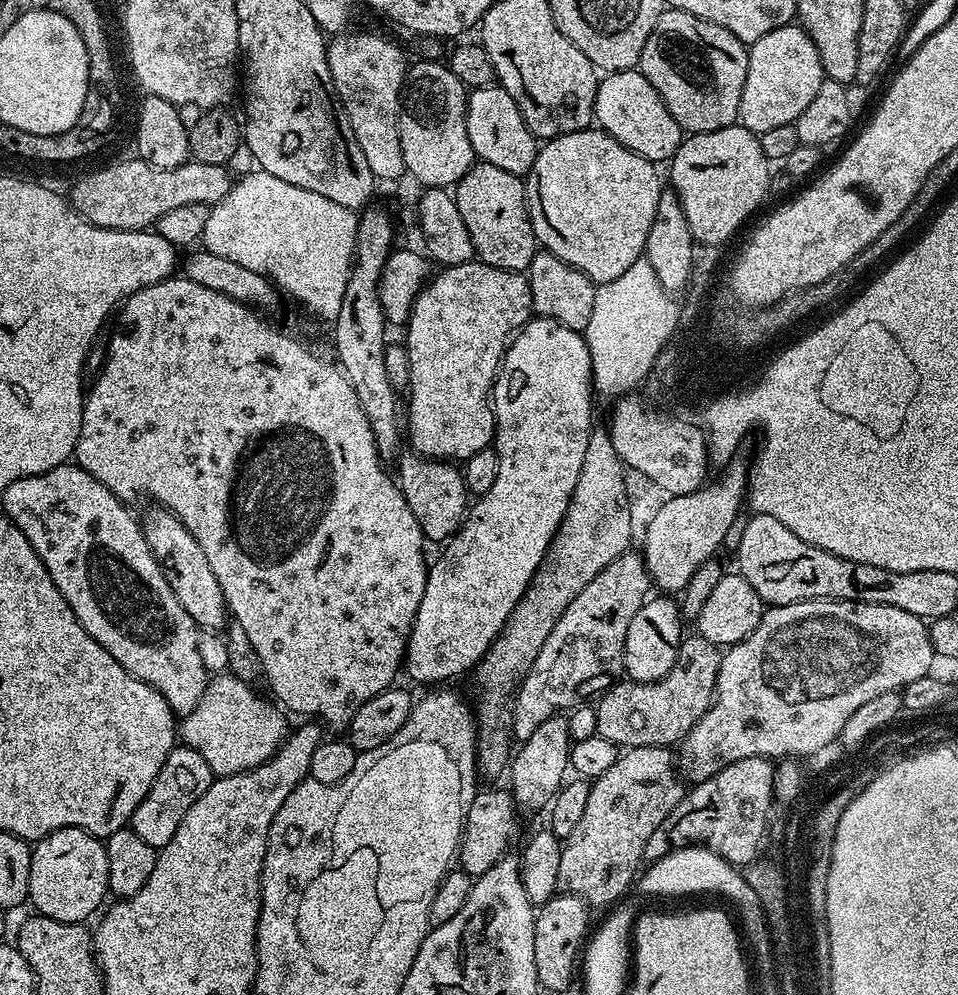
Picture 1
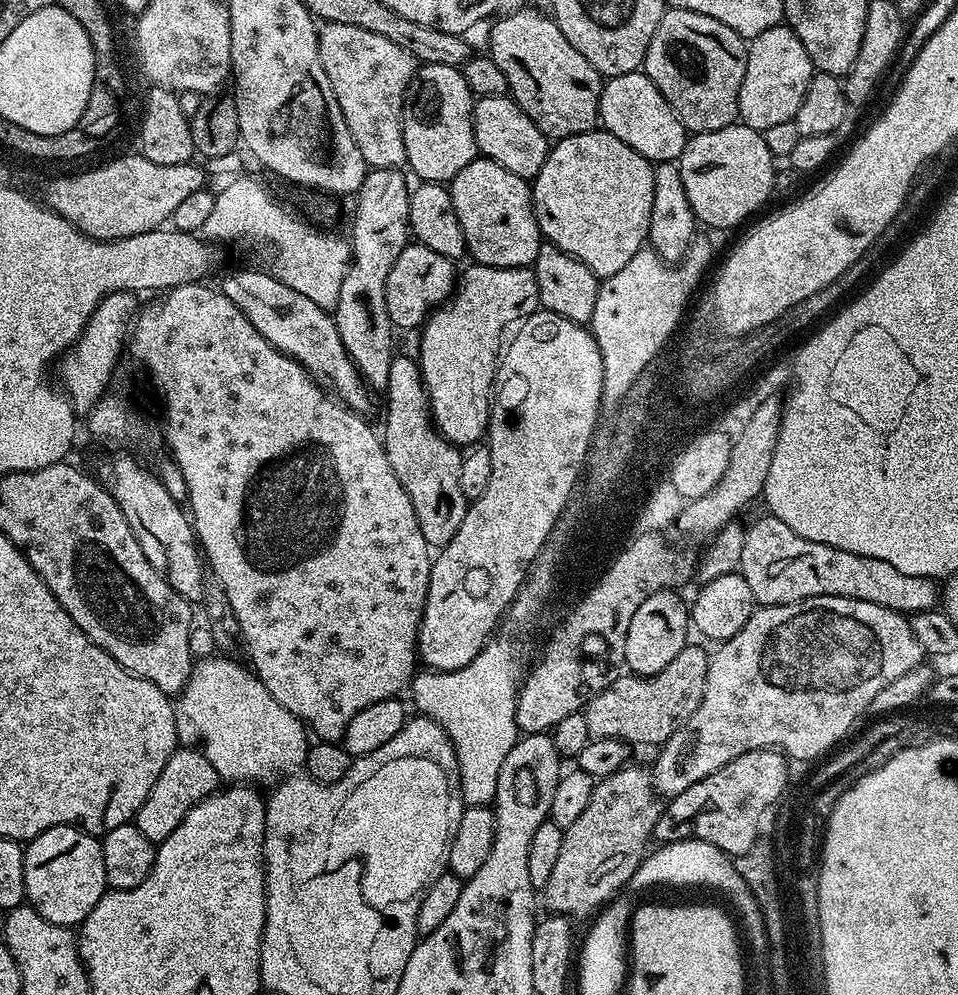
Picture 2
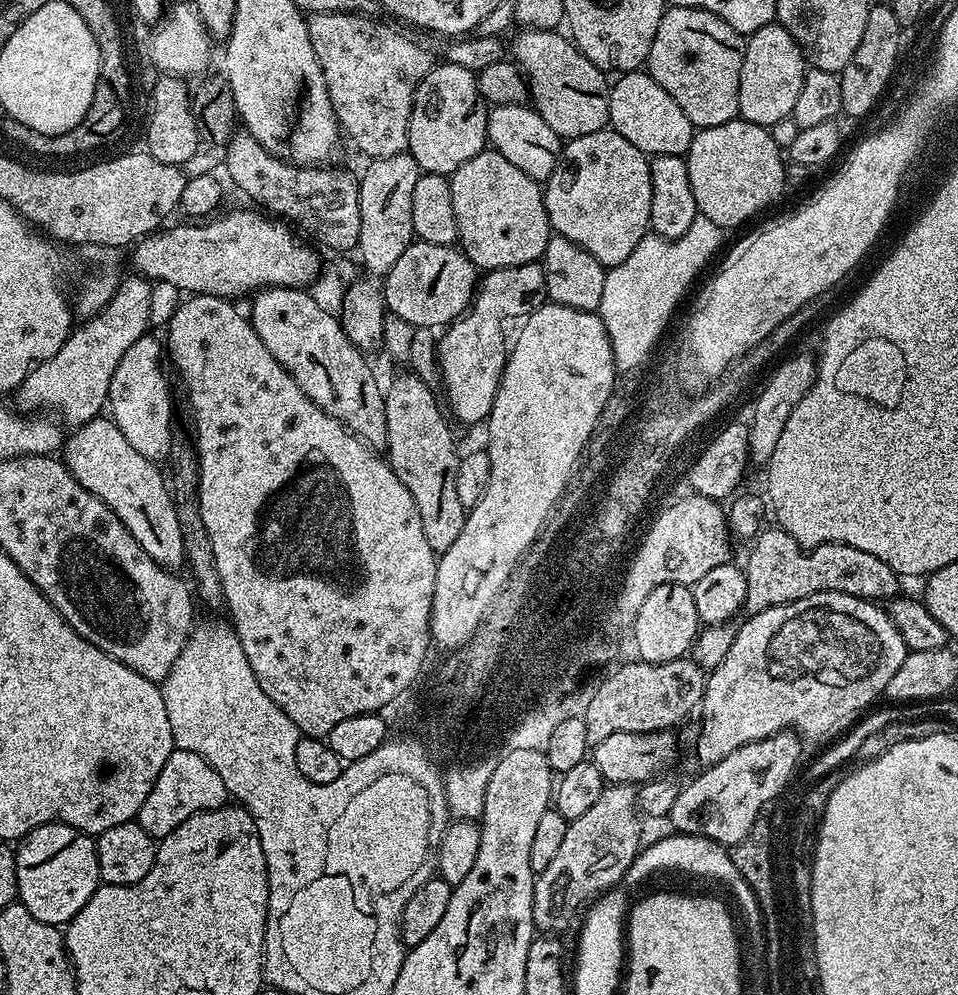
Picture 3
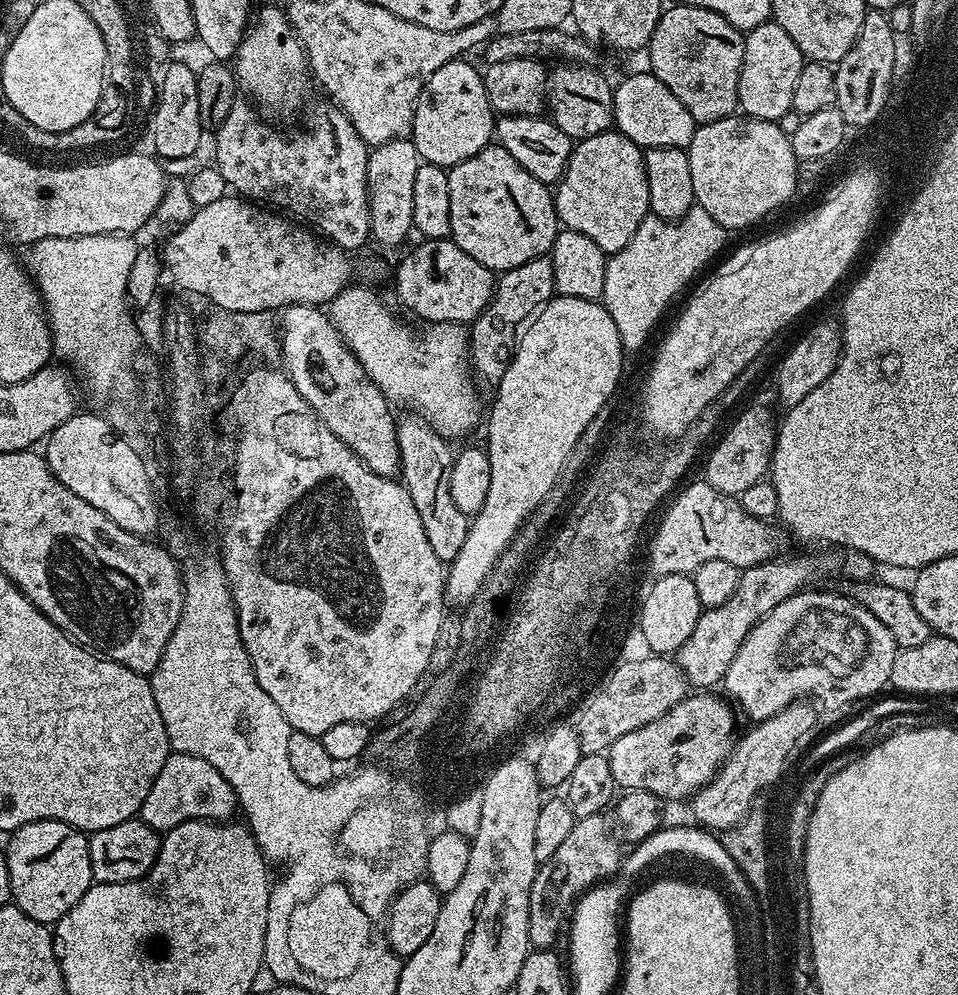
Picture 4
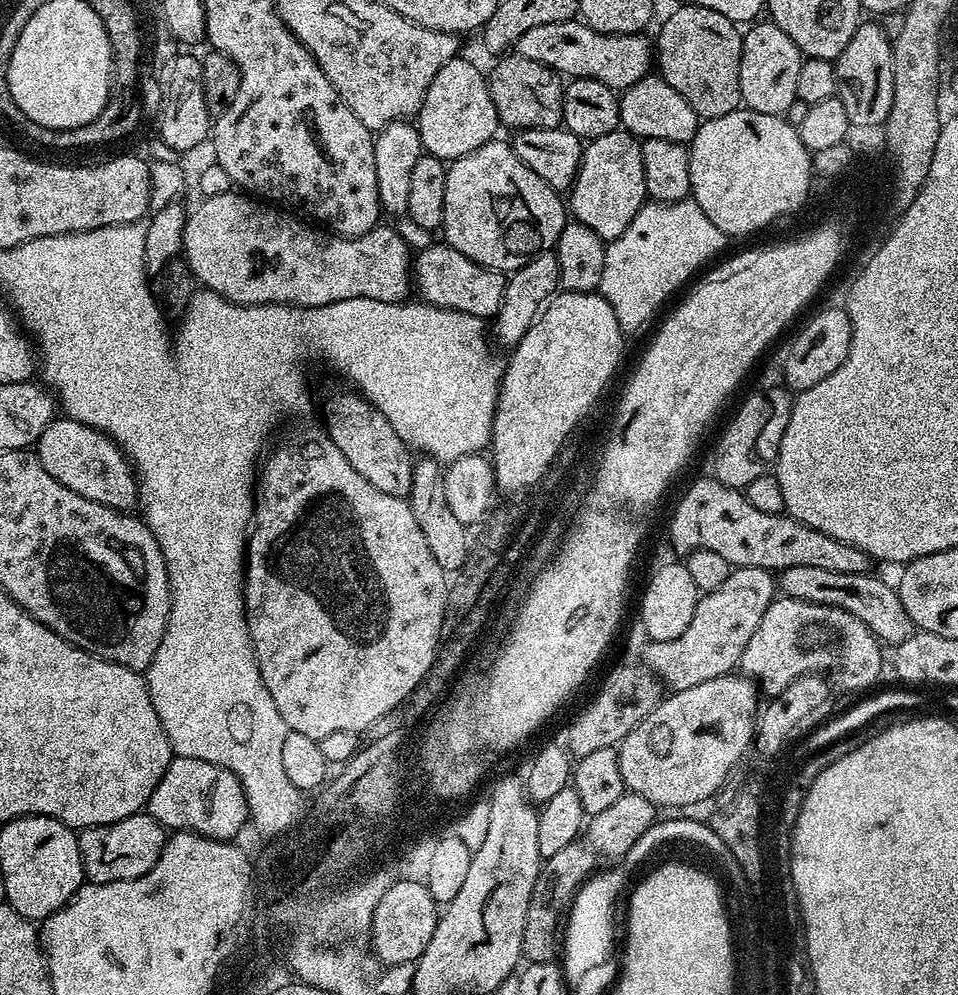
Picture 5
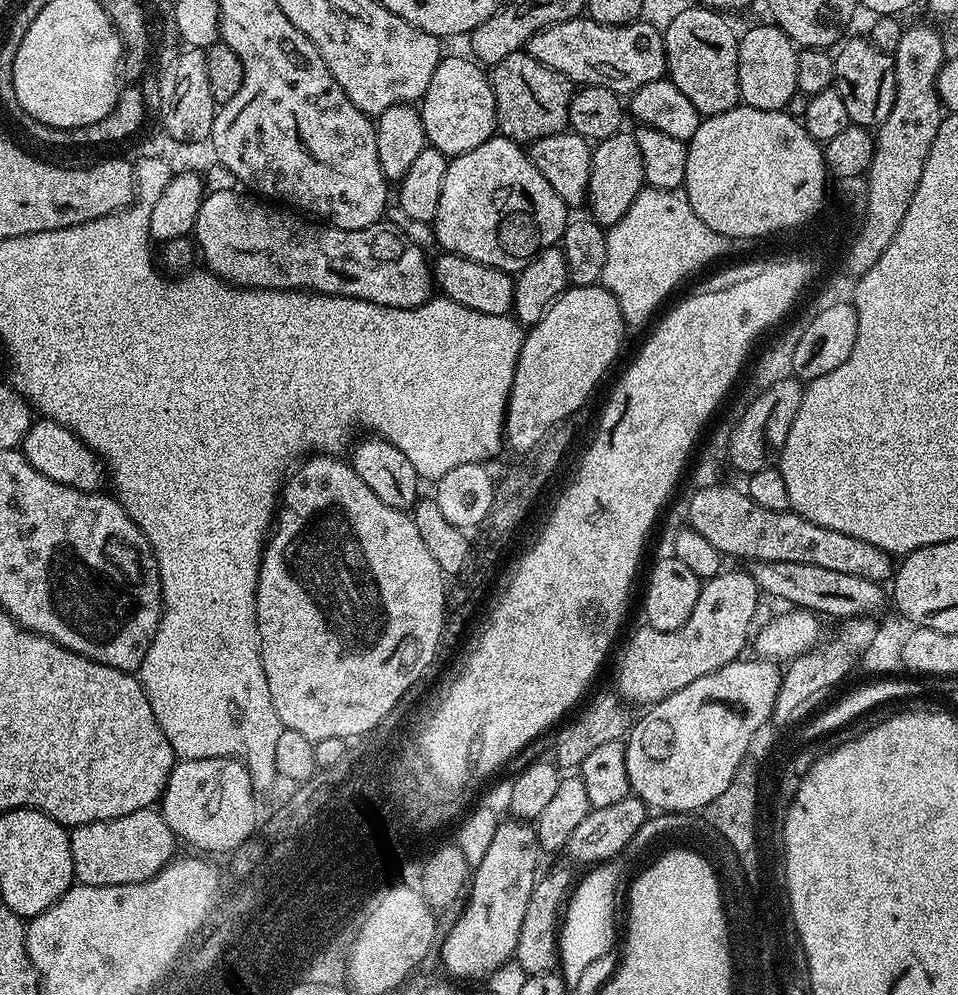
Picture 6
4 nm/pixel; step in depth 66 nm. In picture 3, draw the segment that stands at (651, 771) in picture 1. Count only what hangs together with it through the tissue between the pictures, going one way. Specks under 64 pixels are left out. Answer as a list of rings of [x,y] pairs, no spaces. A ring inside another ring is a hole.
[[[608,784],[586,814],[568,821],[562,847],[556,851],[550,866],[536,876],[532,923],[537,933],[561,934],[566,931],[572,923],[577,923],[589,902],[625,879],[642,849],[640,820],[637,789],[631,784]]]

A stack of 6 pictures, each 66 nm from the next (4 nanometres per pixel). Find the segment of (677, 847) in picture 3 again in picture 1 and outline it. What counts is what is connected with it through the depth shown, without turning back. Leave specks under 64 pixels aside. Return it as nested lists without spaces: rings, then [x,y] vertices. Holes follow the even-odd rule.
[[[700,845],[690,847],[675,848],[662,858],[653,861],[639,875],[638,888],[644,894],[650,896],[684,896],[686,894],[704,894],[706,892],[718,892],[722,896],[730,898],[734,902],[739,902],[738,906],[742,912],[740,916],[740,930],[745,940],[752,950],[751,960],[755,967],[765,967],[770,969],[774,966],[772,961],[772,950],[774,946],[771,933],[766,922],[763,907],[759,902],[756,892],[746,882],[743,873],[733,864],[726,862],[724,858],[708,848]]]

